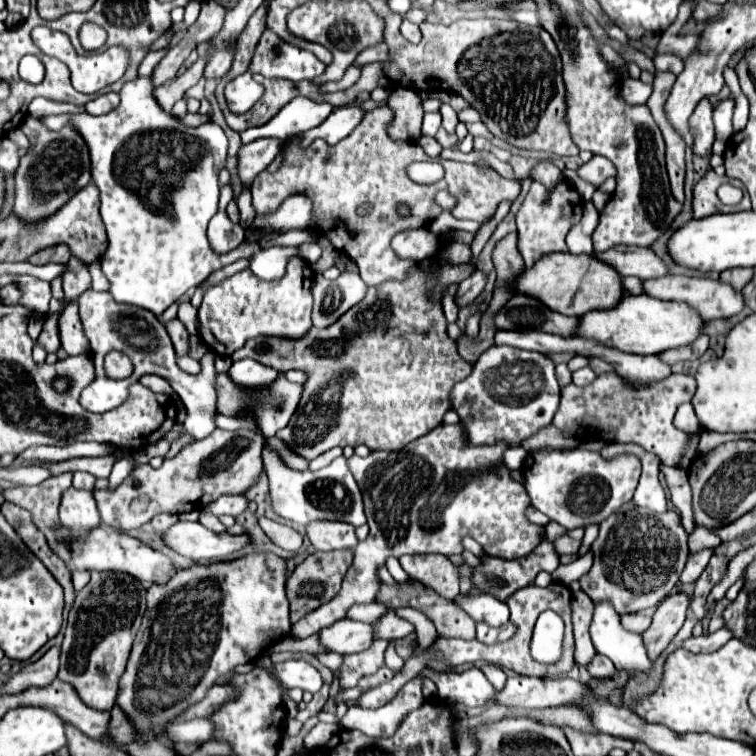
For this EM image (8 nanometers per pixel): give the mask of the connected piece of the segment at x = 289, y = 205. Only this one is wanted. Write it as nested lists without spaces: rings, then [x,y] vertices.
[[[303,195],[289,197],[281,203],[275,215],[271,217],[257,217],[253,221],[255,229],[265,231],[289,231],[289,229],[305,229],[305,225],[311,221],[311,201]]]

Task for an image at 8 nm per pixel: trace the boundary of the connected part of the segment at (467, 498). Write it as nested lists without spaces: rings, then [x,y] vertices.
[[[457,423],[439,425],[401,451],[371,451],[367,457],[353,455],[349,469],[363,493],[369,537],[355,547],[353,565],[343,579],[341,591],[295,623],[291,633],[309,637],[321,627],[331,627],[335,621],[345,619],[353,605],[375,603],[381,587],[377,571],[389,557],[413,553],[461,555],[461,541],[467,535],[481,543],[491,557],[519,559],[529,555],[543,541],[545,527],[525,517],[525,509],[531,503],[525,487],[511,477],[511,469],[503,463],[507,445],[473,447],[465,443],[465,431]]]

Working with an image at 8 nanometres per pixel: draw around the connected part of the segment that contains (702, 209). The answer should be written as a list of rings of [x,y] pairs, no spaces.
[[[715,171],[705,173],[705,175],[697,181],[697,185],[695,185],[695,189],[693,189],[693,215],[695,215],[695,219],[703,219],[703,217],[709,217],[709,215],[717,215],[717,213],[733,213],[733,211],[749,209],[747,193],[745,193],[745,199],[743,199],[739,205],[725,205],[725,203],[721,203],[719,197],[717,197],[717,189],[719,189],[723,183],[741,187],[743,193],[745,193],[745,187],[743,187],[741,181],[729,179],[727,175],[719,177]]]

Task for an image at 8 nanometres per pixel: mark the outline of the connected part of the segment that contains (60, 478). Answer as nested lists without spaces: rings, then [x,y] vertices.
[[[61,473],[35,487],[15,487],[3,491],[7,501],[31,511],[35,525],[45,533],[53,551],[57,551],[65,563],[69,563],[71,559],[71,547],[69,543],[57,537],[57,531],[61,529],[57,507],[61,505],[61,495],[69,487],[71,487],[71,473]]]

